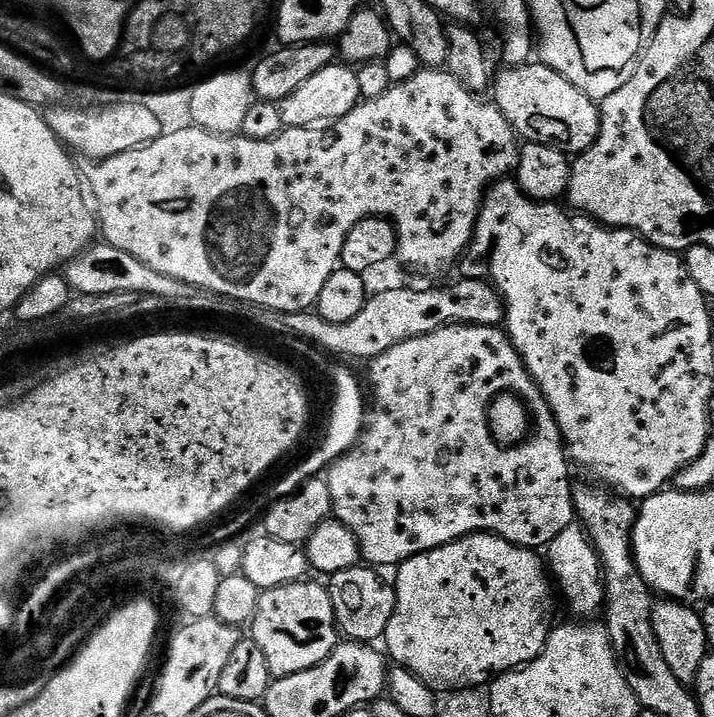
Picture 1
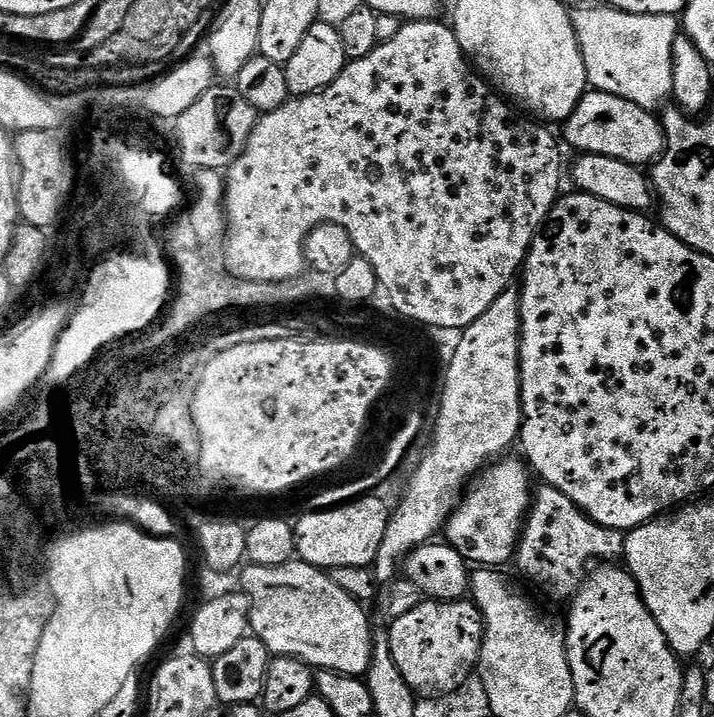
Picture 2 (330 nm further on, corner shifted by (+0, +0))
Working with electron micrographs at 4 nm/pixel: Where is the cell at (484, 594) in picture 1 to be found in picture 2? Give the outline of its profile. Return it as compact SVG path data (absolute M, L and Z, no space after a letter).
M461 598L458 600L433 600L425 599L417 608L410 610L410 614L402 614L391 621L392 629L386 633L386 639L394 662L402 674L402 678L412 687L413 693L420 698L445 696L468 677L477 671L480 661L480 651L484 640L484 618L471 599Z

